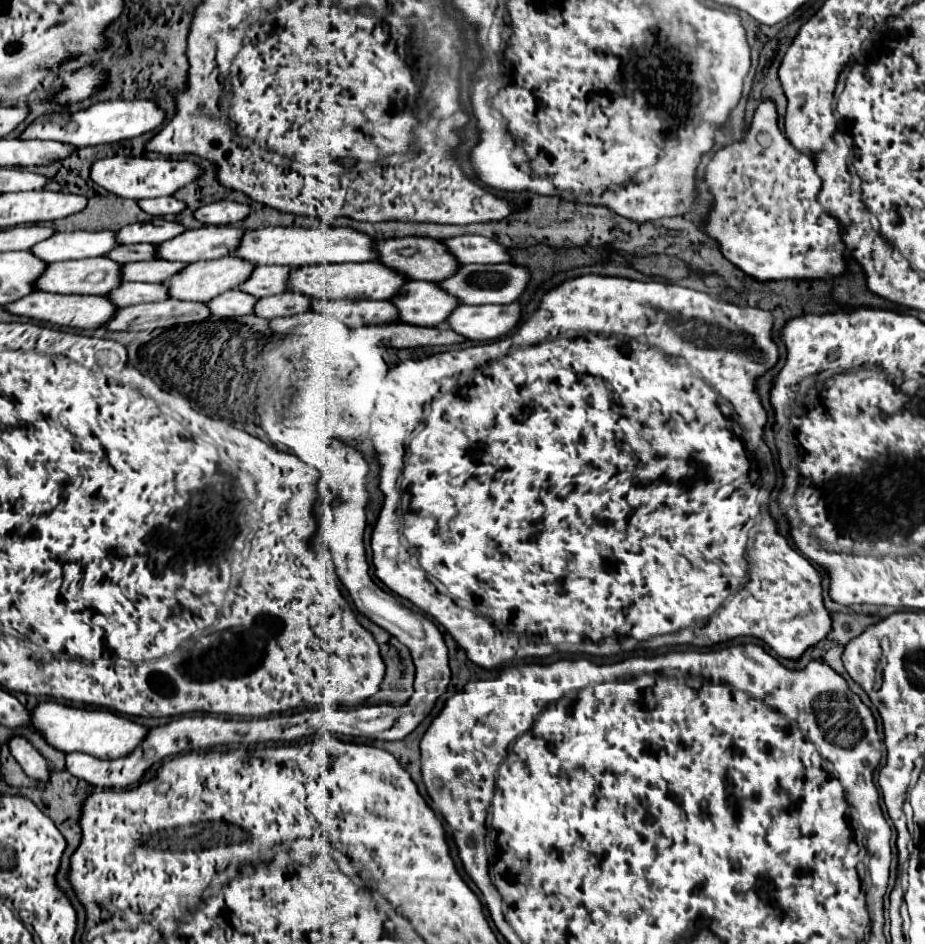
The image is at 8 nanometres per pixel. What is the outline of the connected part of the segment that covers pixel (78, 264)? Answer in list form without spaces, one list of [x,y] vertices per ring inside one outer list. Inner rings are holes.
[[[108,257],[50,263],[44,269],[44,275],[36,279],[36,291],[106,295],[122,283],[120,267],[120,263],[114,263]]]

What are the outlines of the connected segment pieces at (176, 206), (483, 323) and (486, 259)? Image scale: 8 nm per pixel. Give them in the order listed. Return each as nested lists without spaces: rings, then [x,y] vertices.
[[[156,197],[156,199],[140,199],[138,207],[148,215],[176,215],[184,209],[184,203],[174,197]]]
[[[520,303],[508,305],[458,305],[446,327],[458,331],[468,341],[494,341],[506,337],[520,319]]]
[[[458,235],[442,239],[442,243],[458,263],[504,263],[510,259],[502,245],[480,235]]]

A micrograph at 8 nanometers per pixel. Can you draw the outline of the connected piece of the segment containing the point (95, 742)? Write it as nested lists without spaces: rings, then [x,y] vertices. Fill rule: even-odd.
[[[40,701],[32,711],[32,725],[36,733],[54,749],[62,753],[88,753],[98,759],[116,759],[134,751],[134,747],[146,737],[148,729],[102,709],[76,709],[56,701]]]

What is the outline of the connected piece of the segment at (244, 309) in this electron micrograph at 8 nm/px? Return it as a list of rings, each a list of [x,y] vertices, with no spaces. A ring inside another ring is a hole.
[[[226,291],[224,295],[218,295],[216,299],[210,299],[204,305],[216,317],[240,317],[248,315],[256,301],[258,299],[252,295],[244,295],[240,291]]]

